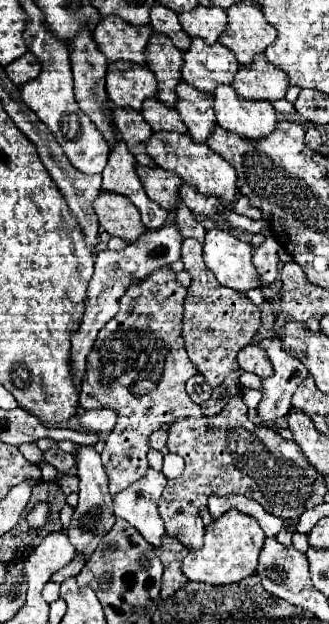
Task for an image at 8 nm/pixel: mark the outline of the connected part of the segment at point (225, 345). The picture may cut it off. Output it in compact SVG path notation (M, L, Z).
M185 239L181 249L181 259L185 271L191 275L191 285L183 303L183 341L187 355L195 369L209 381L215 389L221 381L235 369L237 351L251 343L255 331L259 329L259 309L243 295L217 283L213 273L203 263L203 245L195 239Z

